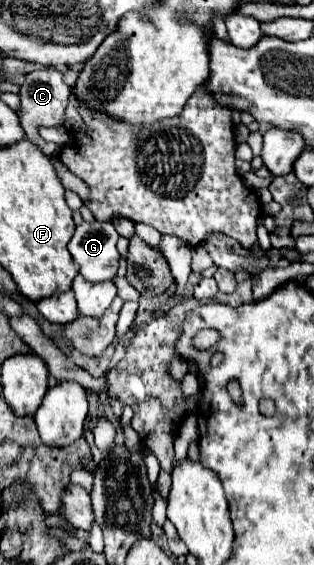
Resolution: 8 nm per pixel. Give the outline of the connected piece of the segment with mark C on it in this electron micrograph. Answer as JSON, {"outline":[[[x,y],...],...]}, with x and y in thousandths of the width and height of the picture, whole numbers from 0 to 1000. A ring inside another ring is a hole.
{"outline":[[[134,122],[134,126],[102,126],[83,133],[76,147],[64,150],[64,175],[70,175],[70,193],[57,200],[70,225],[83,232],[89,242],[143,274],[162,278],[175,274],[188,262],[169,253],[146,251],[121,239],[121,225],[127,221],[166,221],[166,225],[191,225],[204,218],[204,193],[223,179],[229,158],[204,147],[197,129],[185,122]]]}

